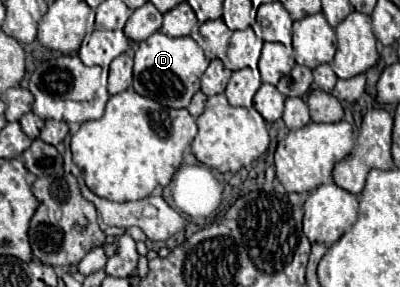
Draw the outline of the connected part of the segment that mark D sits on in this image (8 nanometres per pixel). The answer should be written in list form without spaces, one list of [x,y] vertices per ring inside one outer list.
[[[155,32],[139,44],[135,50],[133,90],[169,108],[187,108],[193,94],[199,90],[201,74],[207,70],[209,60],[191,36],[171,38],[163,32]]]

